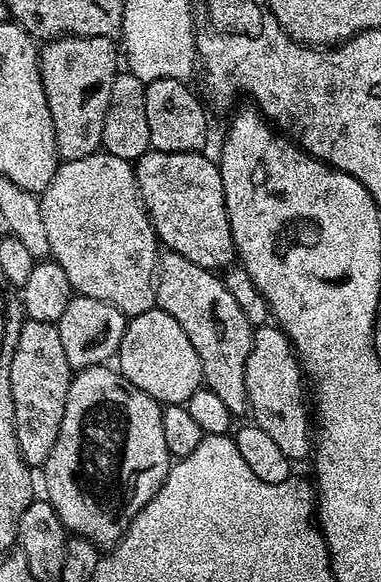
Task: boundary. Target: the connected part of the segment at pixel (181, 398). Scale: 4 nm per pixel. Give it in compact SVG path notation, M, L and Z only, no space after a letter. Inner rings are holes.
M156 307L138 317L128 318L121 345L117 348L115 365L121 376L128 379L135 387L139 387L139 391L151 395L162 406L184 405L203 385L201 360L195 347L191 347L191 339L187 339L187 331L183 331L183 327L179 327L179 323L171 319L171 315L167 315L162 309Z

